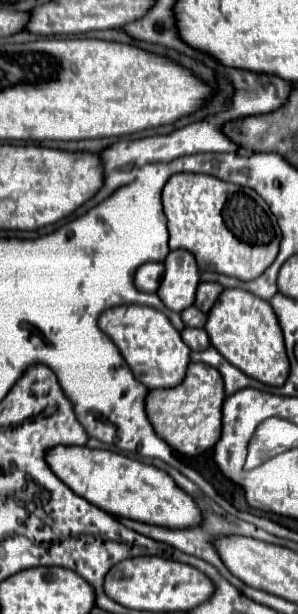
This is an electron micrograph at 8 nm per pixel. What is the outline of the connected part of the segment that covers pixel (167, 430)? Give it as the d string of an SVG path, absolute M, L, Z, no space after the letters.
M189 363L181 385L173 389L151 389L145 397L145 411L155 433L167 441L177 453L197 457L221 437L221 405L225 401L223 379L219 371L205 363Z

